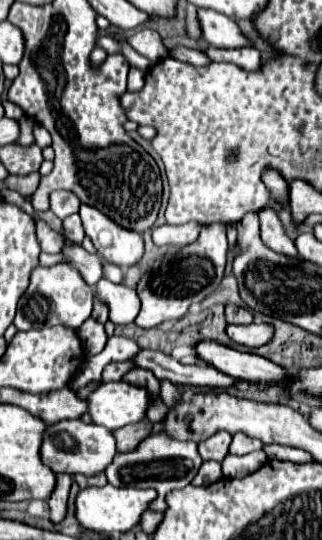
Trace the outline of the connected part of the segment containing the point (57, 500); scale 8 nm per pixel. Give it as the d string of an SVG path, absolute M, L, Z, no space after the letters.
M59 473L57 475L57 489L49 499L49 509L51 509L51 521L61 523L67 515L67 499L69 499L69 487L71 487L71 477Z

